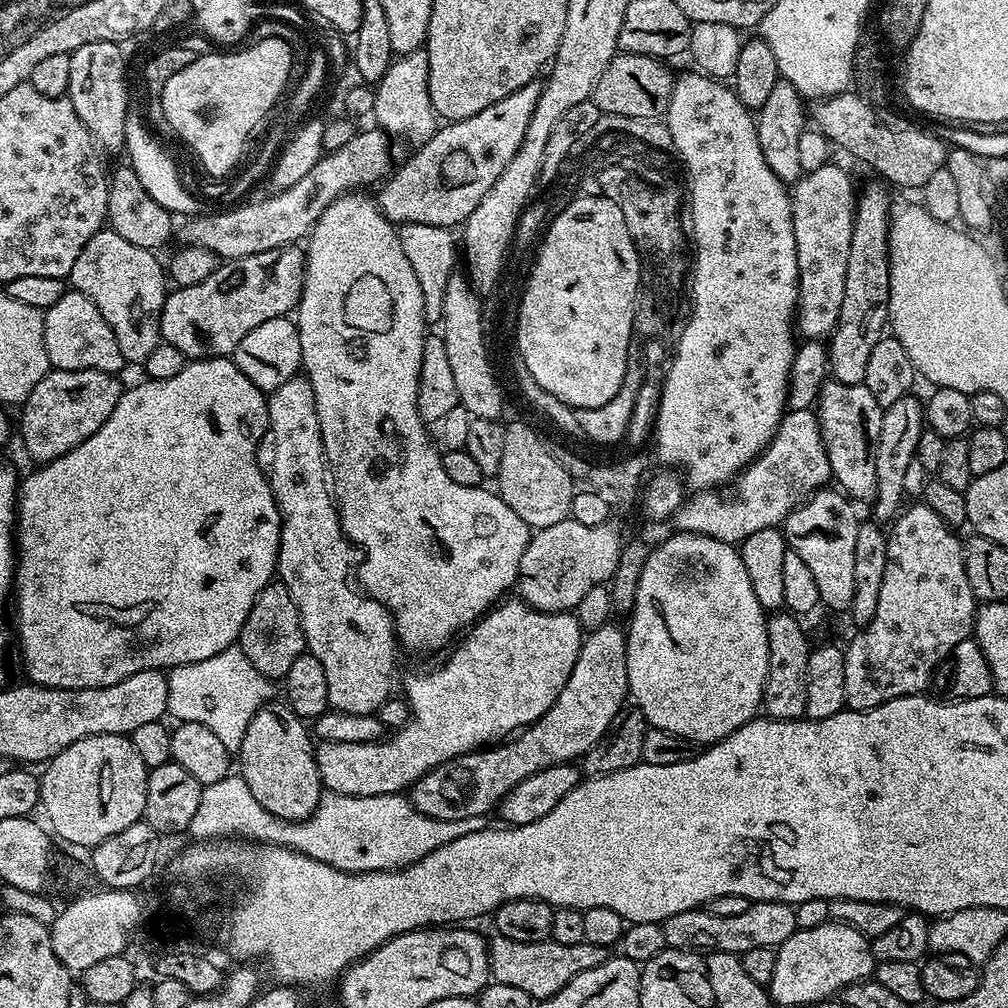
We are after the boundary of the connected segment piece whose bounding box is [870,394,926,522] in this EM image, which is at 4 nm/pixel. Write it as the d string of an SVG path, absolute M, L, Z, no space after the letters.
M912 394L903 396L898 398L898 402L894 402L894 406L884 409L882 430L874 449L876 454L874 470L878 473L878 486L876 487L876 497L870 501L870 508L877 516L873 517L880 522L895 520L905 503L906 495L903 490L905 471L909 468L910 460L916 458L918 438L926 427L924 404L916 401L914 397L915 395Z

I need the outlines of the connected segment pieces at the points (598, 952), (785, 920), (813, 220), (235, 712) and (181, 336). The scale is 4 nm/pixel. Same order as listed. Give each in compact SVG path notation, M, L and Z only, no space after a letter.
M499 934L493 937L488 946L491 979L498 984L518 986L518 990L526 990L526 994L530 994L536 1002L558 994L558 990L562 990L562 986L566 986L570 978L578 978L582 970L594 970L594 966L602 966L602 962L610 955L609 949L593 944L562 946L562 942L554 942L552 939L542 942L514 942L514 938Z
M758 900L749 903L743 914L734 914L727 918L718 918L718 914L710 914L704 908L695 908L686 910L682 914L674 914L662 923L667 947L680 948L683 952L739 954L746 950L777 949L782 942L786 942L786 938L790 938L797 930L795 907L773 900Z
M830 162L813 172L806 172L796 181L790 192L792 221L794 222L794 246L798 254L798 302L796 322L801 337L824 340L831 337L838 322L838 310L842 310L842 294L846 290L846 262L850 262L850 234L856 213L857 193L852 192L852 180L844 168Z
M238 646L214 654L214 658L202 658L202 662L190 662L177 668L167 669L168 710L176 722L198 722L210 726L226 750L239 753L242 738L246 738L246 728L262 705L273 699L273 681L258 674L258 669L250 663L250 658L242 654Z
M299 243L278 246L274 250L262 250L262 254L224 260L210 278L195 286L169 291L160 315L161 341L178 346L185 358L199 357L200 348L204 347L208 347L209 357L231 357L238 342L254 326L262 326L270 318L288 316L299 305L305 259L305 249Z

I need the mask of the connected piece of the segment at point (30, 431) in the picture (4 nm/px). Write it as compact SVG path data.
M61 368L49 370L41 381L31 390L29 396L22 403L18 412L18 440L24 443L24 448L36 459L37 465L49 464L54 458L62 458L74 446L86 442L94 430L114 414L114 406L118 406L122 385L121 377L102 370L62 370Z

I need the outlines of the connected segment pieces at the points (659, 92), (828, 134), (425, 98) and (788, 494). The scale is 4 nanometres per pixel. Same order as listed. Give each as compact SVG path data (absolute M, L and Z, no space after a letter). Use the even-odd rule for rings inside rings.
M633 52L617 54L602 70L602 78L592 91L592 101L601 114L629 115L631 117L663 117L672 97L674 72L667 68L663 59L655 56L639 56Z
M855 91L840 92L837 96L826 96L815 101L816 104L811 105L810 120L814 123L815 131L821 132L822 135L829 140L837 149L840 148L844 152L849 152L856 160L861 160L864 164L869 164L878 175L889 185L897 184L900 188L916 188L923 189L926 182L930 182L930 177L945 167L948 159L949 149L946 147L945 141L940 139L938 135L927 132L924 128L915 128L912 124L904 124L904 120L900 116L895 116L892 112L886 111L883 107L871 104L857 94Z
M406 52L397 55L375 85L376 97L372 116L375 123L397 141L409 140L412 146L425 144L436 133L438 117L428 93L428 53ZM397 136L397 137L396 137Z
M807 408L806 410L788 410L785 411L784 416L780 419L780 425L776 427L776 433L772 435L772 440L768 445L765 446L762 451L760 451L759 456L740 473L738 479L729 487L727 490L709 490L706 492L696 492L692 497L685 499L684 503L680 505L678 511L674 515L675 527L681 532L697 532L703 536L709 536L710 538L718 538L722 542L736 546L741 543L741 541L750 537L750 534L755 534L762 530L763 528L775 528L777 526L783 525L784 520L788 515L794 511L794 509L803 504L813 492L823 489L825 487L824 483L829 483L832 480L832 471L830 470L830 462L826 458L826 450L824 449L824 443L822 442L822 434L820 433L820 422L817 413L813 411L812 408Z

